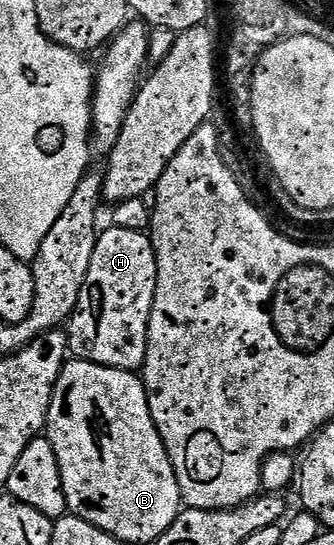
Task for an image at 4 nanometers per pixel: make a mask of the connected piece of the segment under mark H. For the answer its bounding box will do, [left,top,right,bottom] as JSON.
[68,227,156,373]

